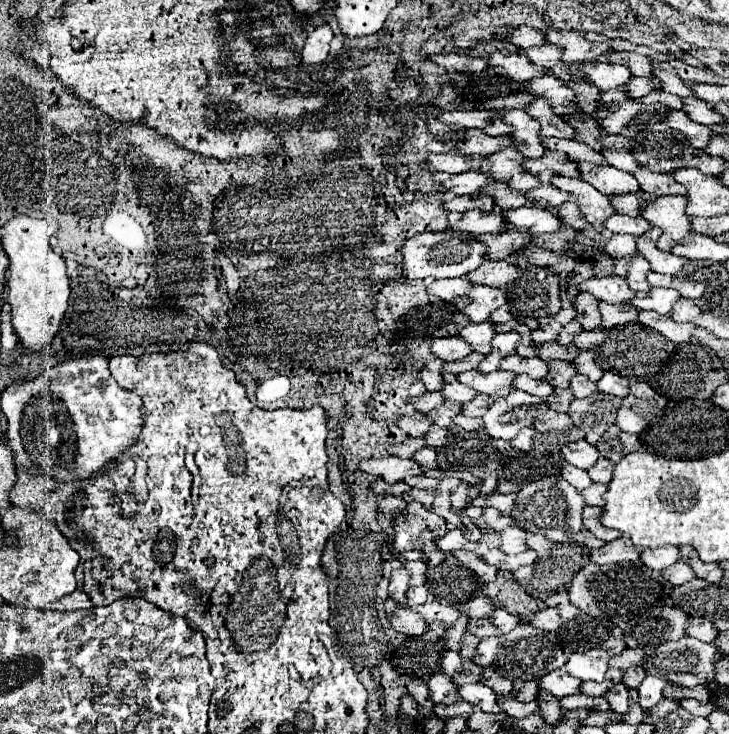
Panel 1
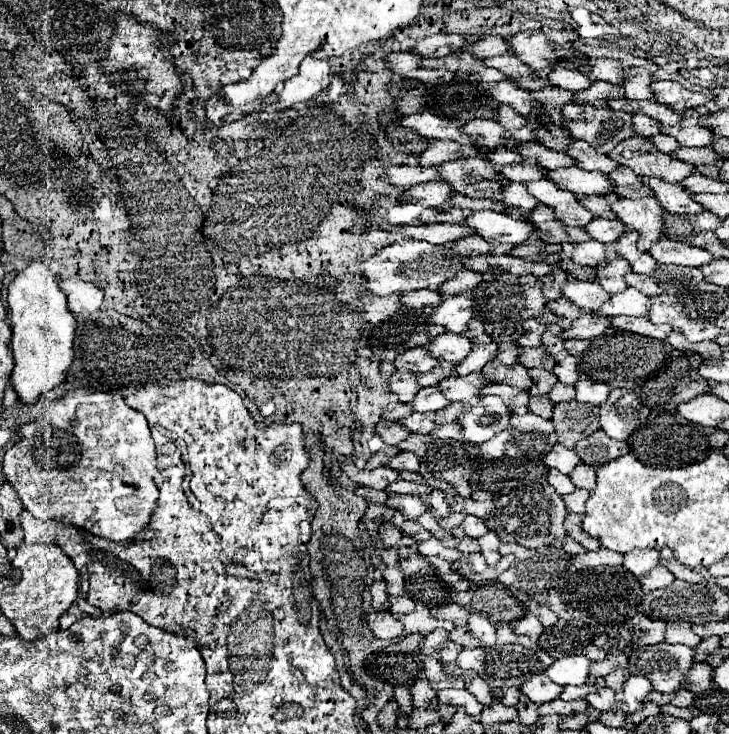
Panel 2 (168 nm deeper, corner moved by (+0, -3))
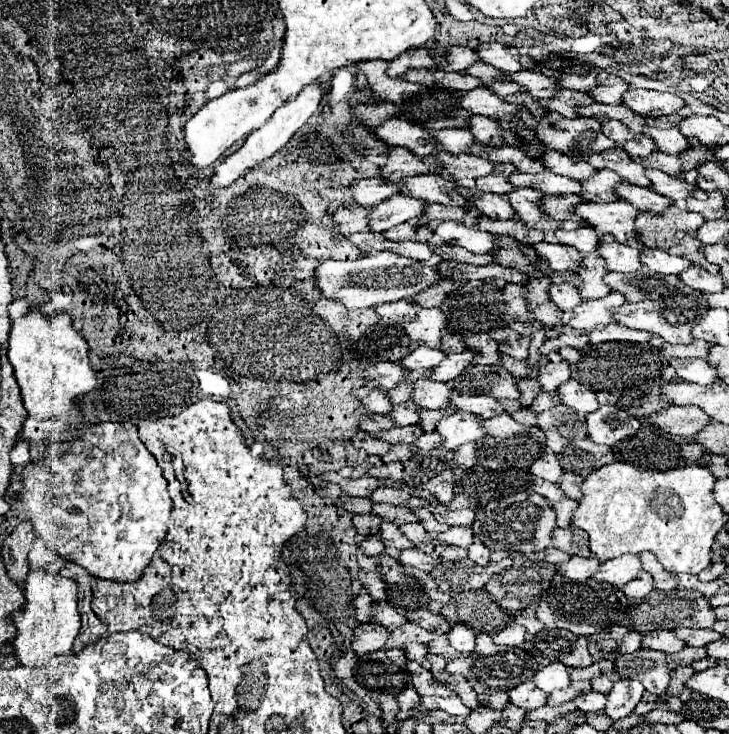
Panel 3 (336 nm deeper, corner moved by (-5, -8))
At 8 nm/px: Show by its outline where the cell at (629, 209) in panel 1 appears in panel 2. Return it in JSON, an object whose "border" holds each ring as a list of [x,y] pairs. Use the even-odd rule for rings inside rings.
{"border":[[[606,194],[606,196],[578,196],[580,202],[584,202],[584,206],[588,206],[588,210],[592,210],[592,214],[596,218],[616,218],[616,214],[612,212],[612,204],[616,202],[616,194]]]}

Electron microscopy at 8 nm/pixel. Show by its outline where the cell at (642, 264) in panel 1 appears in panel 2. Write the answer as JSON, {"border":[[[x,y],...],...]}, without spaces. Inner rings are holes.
{"border":[[[614,258],[606,264],[600,264],[596,266],[598,270],[598,282],[604,286],[604,290],[608,290],[610,294],[618,294],[622,290],[628,288],[624,276],[628,272],[632,272],[632,266],[630,262],[626,262],[624,258]]]}

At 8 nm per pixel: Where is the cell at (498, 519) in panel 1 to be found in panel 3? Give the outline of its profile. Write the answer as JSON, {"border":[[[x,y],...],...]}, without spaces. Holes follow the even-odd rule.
{"border":[[[449,527],[445,533],[439,535],[441,545],[457,545],[457,547],[469,547],[473,543],[473,531],[471,527]]]}

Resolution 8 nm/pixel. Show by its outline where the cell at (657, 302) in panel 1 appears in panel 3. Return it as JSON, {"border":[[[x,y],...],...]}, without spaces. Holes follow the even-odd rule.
{"border":[[[611,291],[607,297],[597,299],[597,301],[583,301],[581,305],[577,305],[573,311],[567,311],[561,315],[561,323],[569,325],[573,329],[581,329],[581,331],[591,331],[597,325],[605,325],[605,323],[615,323],[615,319],[611,317],[611,309],[619,307],[625,303],[625,297],[617,291]]]}

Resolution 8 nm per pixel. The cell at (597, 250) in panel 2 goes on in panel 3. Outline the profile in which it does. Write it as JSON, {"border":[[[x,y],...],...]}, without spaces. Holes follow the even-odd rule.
{"border":[[[535,243],[531,245],[539,257],[545,257],[549,267],[555,271],[567,271],[577,263],[581,253],[577,253],[573,247],[567,245],[557,245],[557,243]]]}

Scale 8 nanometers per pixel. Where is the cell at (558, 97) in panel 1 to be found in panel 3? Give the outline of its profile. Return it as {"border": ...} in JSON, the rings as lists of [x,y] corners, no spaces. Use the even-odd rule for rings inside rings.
{"border":[[[485,87],[471,89],[461,95],[459,105],[473,115],[483,115],[491,119],[499,119],[503,115],[513,115],[513,105],[505,103],[501,97],[493,95],[493,91],[487,91]]]}

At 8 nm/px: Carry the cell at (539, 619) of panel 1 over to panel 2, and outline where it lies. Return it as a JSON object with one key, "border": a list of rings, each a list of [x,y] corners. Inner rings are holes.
{"border":[[[526,614],[522,620],[518,620],[518,622],[512,624],[512,626],[514,626],[514,630],[516,630],[518,634],[534,634],[534,636],[538,636],[538,634],[544,630],[544,626],[540,624],[538,616],[534,616],[534,614]]]}

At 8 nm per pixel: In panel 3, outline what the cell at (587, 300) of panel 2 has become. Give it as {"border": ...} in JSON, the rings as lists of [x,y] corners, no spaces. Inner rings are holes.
{"border":[[[569,283],[551,285],[551,287],[549,287],[549,299],[551,299],[561,311],[571,311],[573,307],[577,307],[577,303],[581,303],[581,297],[577,295],[577,287],[575,287],[575,285],[569,285]]]}

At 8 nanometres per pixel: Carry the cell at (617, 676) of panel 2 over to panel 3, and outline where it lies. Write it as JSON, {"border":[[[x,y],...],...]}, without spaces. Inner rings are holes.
{"border":[[[607,673],[607,675],[599,675],[599,677],[593,677],[591,679],[591,687],[593,691],[599,691],[599,693],[609,693],[609,689],[613,687],[613,683],[619,679],[617,673]]]}

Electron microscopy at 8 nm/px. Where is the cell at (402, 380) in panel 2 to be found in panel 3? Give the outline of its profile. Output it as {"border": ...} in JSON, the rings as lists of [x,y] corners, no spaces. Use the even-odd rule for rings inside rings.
{"border":[[[365,385],[365,387],[355,389],[353,395],[365,405],[365,409],[367,409],[369,413],[385,415],[385,413],[389,413],[391,407],[393,407],[393,403],[389,401],[389,397],[387,397],[385,391],[381,391],[381,389],[373,389],[373,387],[369,389],[369,387]]]}

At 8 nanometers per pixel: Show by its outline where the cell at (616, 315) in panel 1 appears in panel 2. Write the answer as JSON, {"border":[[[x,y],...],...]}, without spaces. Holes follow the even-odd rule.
{"border":[[[584,312],[568,330],[562,332],[564,338],[596,338],[604,334],[610,326],[610,316],[598,316],[592,312]]]}

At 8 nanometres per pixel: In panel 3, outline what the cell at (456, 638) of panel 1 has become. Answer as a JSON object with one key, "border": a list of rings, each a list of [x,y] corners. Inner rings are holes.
{"border":[[[409,643],[409,645],[403,647],[403,651],[405,651],[405,657],[409,661],[417,661],[419,665],[429,667],[427,665],[427,647],[423,643]]]}

